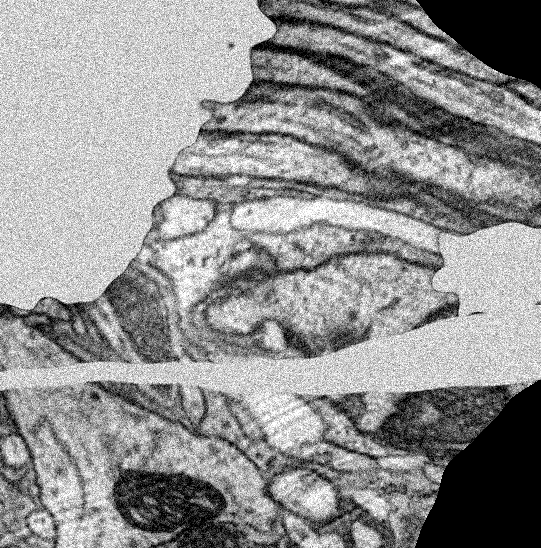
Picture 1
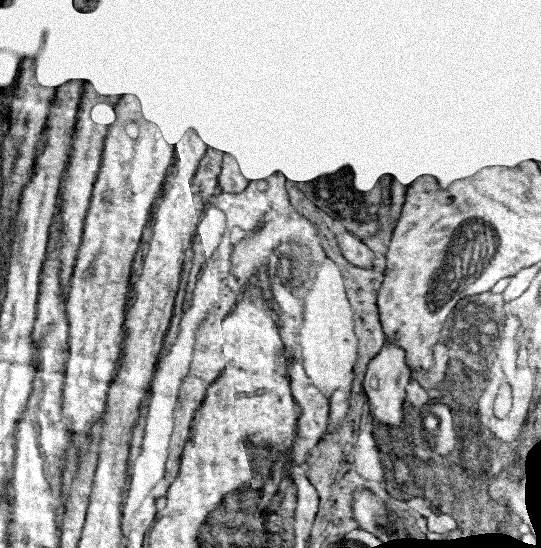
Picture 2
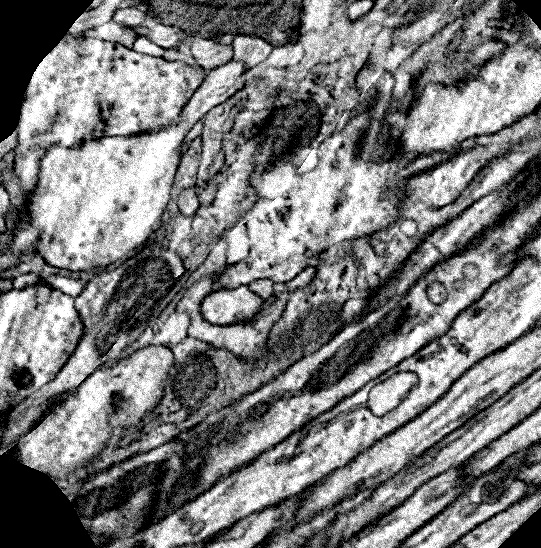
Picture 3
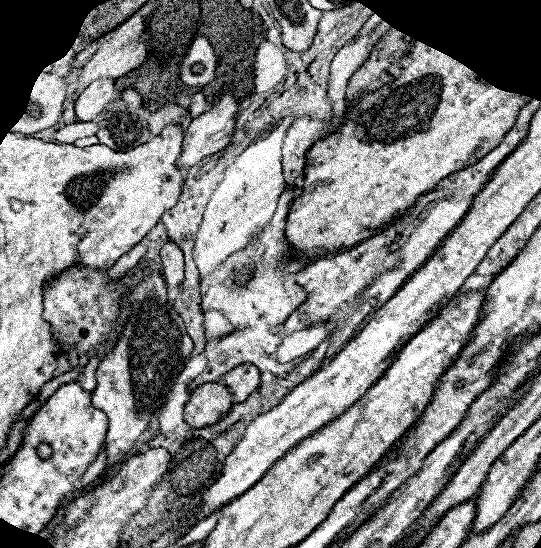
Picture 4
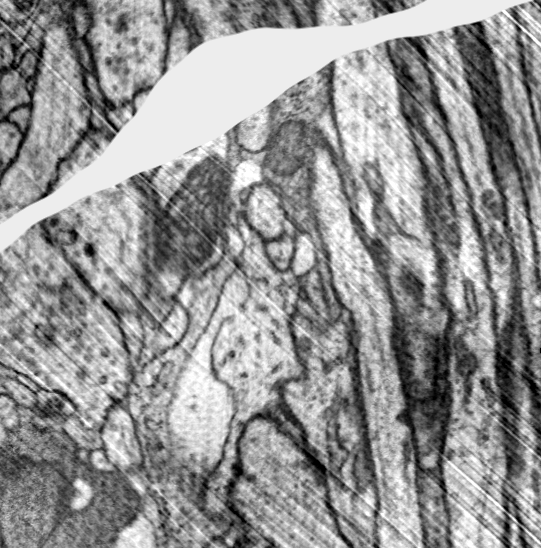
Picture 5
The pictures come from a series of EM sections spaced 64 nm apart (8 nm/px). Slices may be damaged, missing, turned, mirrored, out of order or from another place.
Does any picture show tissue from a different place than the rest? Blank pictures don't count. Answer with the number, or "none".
none

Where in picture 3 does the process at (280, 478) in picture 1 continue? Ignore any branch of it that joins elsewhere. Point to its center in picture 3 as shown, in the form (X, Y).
(93, 205)

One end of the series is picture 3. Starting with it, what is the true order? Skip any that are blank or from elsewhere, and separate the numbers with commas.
3, 5, 4, 2, 1

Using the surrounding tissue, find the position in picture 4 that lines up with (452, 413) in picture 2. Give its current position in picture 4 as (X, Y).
(178, 64)

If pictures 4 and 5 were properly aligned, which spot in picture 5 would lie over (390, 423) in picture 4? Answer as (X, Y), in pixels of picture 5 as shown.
(436, 309)

